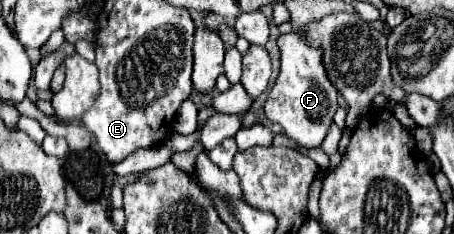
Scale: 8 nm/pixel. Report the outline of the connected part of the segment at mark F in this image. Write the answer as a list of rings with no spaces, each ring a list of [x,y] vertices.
[[[304,28],[292,30],[288,34],[280,34],[278,48],[280,48],[280,74],[266,98],[266,106],[264,106],[266,118],[274,124],[280,124],[284,134],[296,140],[300,146],[318,148],[338,108],[336,88],[326,74],[322,62],[322,50],[320,46],[314,48],[306,42]]]

